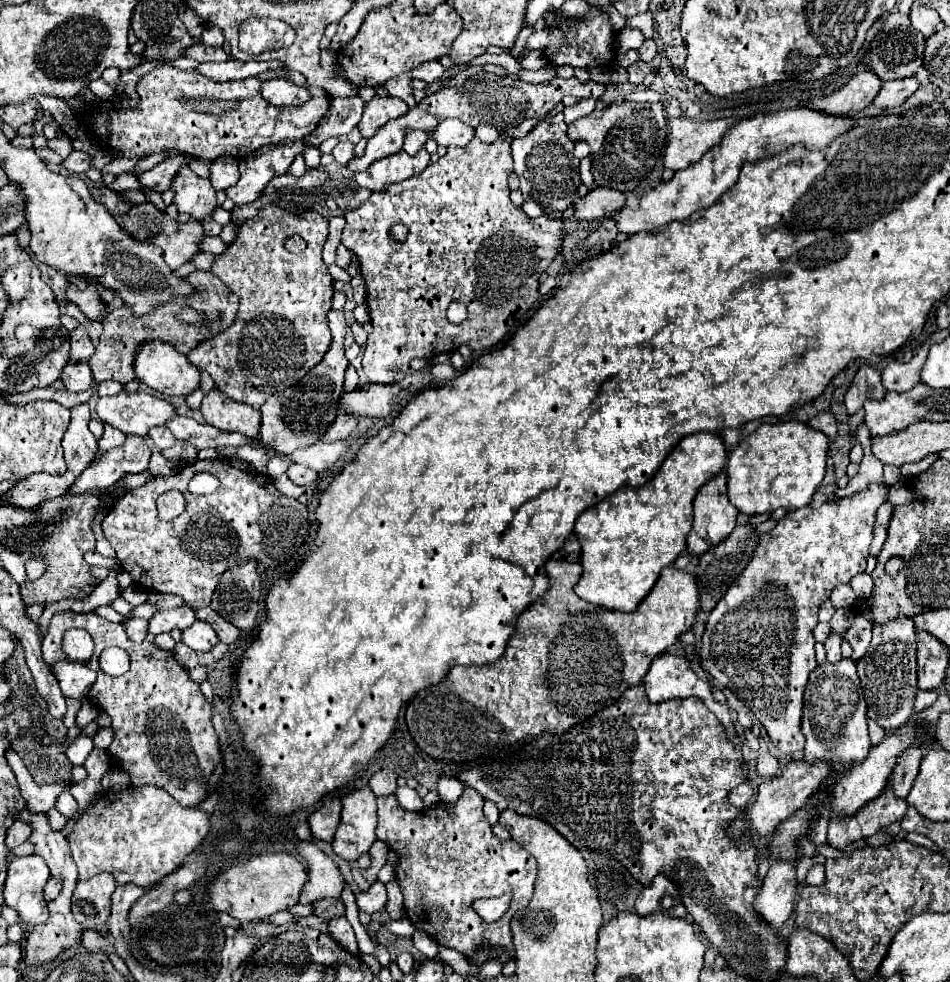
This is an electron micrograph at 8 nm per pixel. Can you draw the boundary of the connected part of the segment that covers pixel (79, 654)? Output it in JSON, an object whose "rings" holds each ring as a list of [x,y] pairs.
{"rings":[[[73,628],[73,630],[65,632],[63,648],[65,648],[65,654],[69,654],[71,660],[85,662],[93,654],[93,640],[85,630]]]}

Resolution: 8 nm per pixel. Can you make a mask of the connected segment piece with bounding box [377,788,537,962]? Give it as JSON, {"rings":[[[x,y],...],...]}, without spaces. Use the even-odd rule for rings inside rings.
{"rings":[[[465,788],[455,804],[439,802],[431,810],[413,814],[403,810],[395,796],[379,796],[377,838],[385,840],[391,850],[403,856],[397,866],[397,882],[415,928],[427,932],[439,944],[459,950],[469,960],[477,946],[491,944],[495,948],[491,956],[507,962],[515,954],[509,920],[531,900],[537,862],[511,838],[495,838],[483,816],[483,802],[485,800],[477,790]],[[503,894],[511,896],[511,904],[495,922],[485,922],[471,908],[471,902],[477,898],[495,898]]]}

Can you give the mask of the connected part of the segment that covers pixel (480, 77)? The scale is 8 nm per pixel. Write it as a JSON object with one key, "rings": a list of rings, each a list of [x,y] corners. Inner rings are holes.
{"rings":[[[479,70],[477,76],[469,78],[459,90],[457,88],[443,88],[435,94],[425,96],[415,108],[411,108],[405,116],[385,124],[373,138],[369,138],[365,154],[361,158],[353,158],[347,168],[349,172],[365,172],[375,160],[381,160],[389,154],[395,154],[403,148],[403,140],[405,140],[405,130],[413,128],[413,130],[425,130],[425,132],[433,132],[435,126],[439,122],[443,122],[445,118],[459,118],[461,122],[465,122],[467,126],[477,128],[479,124],[491,124],[495,126],[499,132],[505,132],[509,128],[515,128],[519,122],[523,122],[525,118],[545,118],[555,104],[561,102],[561,98],[565,94],[573,94],[573,96],[581,96],[581,98],[599,98],[603,94],[605,86],[597,84],[593,80],[589,82],[581,82],[579,78],[571,76],[571,78],[551,78],[547,82],[541,84],[531,84],[531,82],[521,82],[515,80],[511,76],[497,76],[485,70]]]}

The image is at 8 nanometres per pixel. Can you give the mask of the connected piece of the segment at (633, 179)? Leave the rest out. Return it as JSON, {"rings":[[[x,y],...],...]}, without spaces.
{"rings":[[[621,102],[611,106],[599,106],[591,114],[577,118],[567,128],[571,142],[587,142],[591,146],[593,178],[599,186],[607,186],[619,192],[633,192],[661,160],[667,138],[667,114],[661,102]]]}

